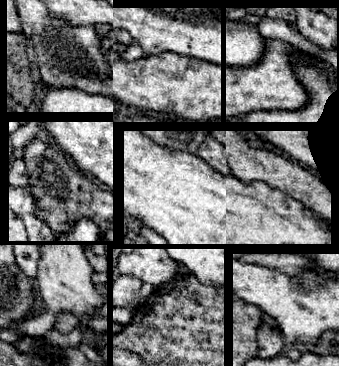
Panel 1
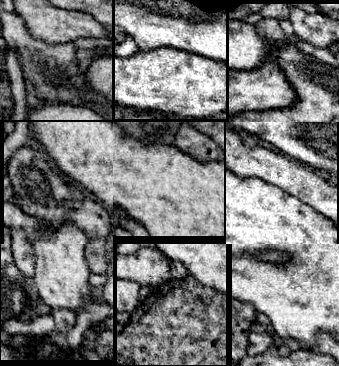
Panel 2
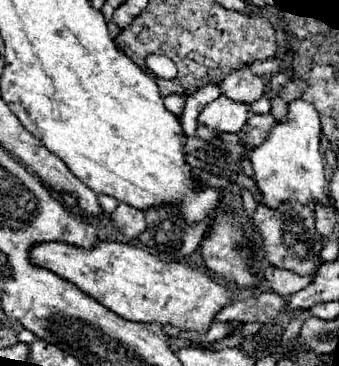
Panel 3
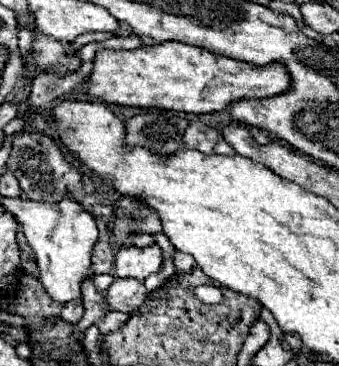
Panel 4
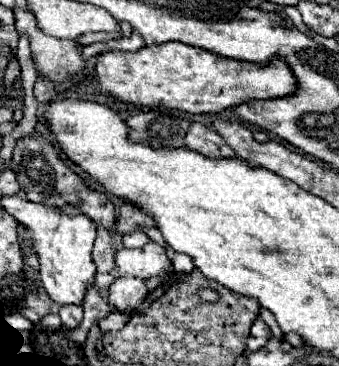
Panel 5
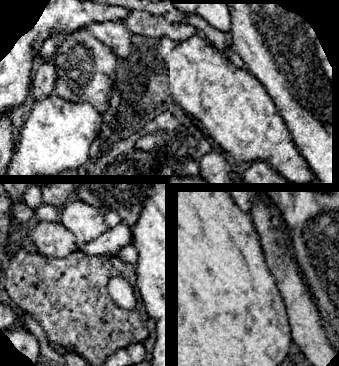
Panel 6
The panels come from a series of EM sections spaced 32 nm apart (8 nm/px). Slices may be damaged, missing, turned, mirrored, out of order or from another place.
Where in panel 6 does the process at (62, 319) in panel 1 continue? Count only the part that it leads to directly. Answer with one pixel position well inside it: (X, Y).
(21, 212)

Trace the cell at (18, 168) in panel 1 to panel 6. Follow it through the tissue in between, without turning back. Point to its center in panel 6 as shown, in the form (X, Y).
(43, 83)

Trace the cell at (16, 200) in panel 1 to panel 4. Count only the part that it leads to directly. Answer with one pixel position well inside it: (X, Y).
(62, 234)

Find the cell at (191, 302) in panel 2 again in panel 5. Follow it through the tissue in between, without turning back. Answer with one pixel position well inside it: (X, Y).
(199, 339)

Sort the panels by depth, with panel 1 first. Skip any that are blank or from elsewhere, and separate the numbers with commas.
1, 2, 5, 4, 3, 6

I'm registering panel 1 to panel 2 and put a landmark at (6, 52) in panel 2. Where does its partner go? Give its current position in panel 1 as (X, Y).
(23, 35)

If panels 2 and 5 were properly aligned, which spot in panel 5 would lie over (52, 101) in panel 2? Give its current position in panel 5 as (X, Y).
(63, 95)

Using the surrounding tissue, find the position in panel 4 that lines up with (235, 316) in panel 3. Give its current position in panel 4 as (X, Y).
(70, 73)

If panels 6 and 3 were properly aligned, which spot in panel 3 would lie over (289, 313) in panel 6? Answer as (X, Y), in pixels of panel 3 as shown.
(17, 122)

